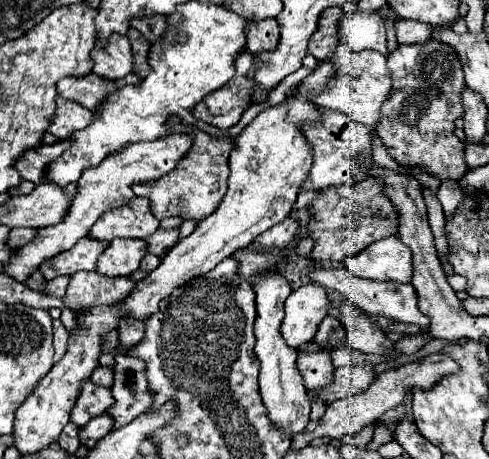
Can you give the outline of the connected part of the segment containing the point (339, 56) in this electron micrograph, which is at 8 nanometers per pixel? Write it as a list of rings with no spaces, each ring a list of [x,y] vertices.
[[[339,44],[335,54],[329,58],[329,62],[335,66],[335,80],[329,82],[329,86],[323,92],[317,92],[311,96],[313,102],[317,102],[323,108],[339,110],[353,122],[365,124],[375,128],[379,122],[379,110],[385,102],[387,94],[391,92],[391,78],[387,72],[387,58],[373,50],[353,52],[347,44]]]

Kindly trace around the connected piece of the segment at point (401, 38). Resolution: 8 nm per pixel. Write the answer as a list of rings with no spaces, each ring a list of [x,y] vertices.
[[[399,20],[399,22],[395,22],[397,42],[401,46],[427,42],[431,38],[433,30],[435,30],[435,26],[427,26],[425,22],[415,22],[415,20]]]

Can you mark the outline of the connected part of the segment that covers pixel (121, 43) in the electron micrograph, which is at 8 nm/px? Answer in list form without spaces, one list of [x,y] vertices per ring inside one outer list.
[[[113,34],[105,44],[101,44],[95,38],[91,60],[93,60],[91,72],[107,80],[119,80],[133,72],[131,46],[129,46],[129,40],[121,34]]]

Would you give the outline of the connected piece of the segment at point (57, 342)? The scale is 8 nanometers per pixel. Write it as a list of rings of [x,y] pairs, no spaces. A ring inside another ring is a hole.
[[[53,320],[53,348],[55,348],[55,356],[53,356],[53,362],[57,364],[65,350],[67,350],[67,340],[69,340],[69,334],[65,330],[65,326],[61,324],[61,320]]]

